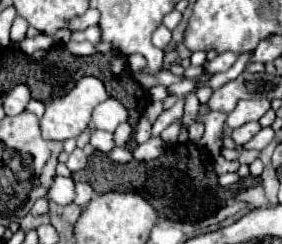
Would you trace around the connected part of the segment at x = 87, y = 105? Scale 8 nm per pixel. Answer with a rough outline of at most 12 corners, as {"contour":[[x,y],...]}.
{"contour":[[83,77],[41,117],[43,139],[79,137],[107,99],[97,77]]}

